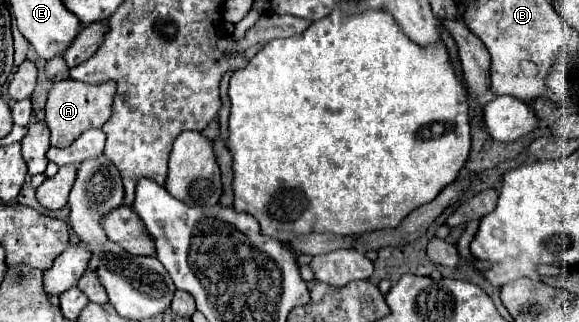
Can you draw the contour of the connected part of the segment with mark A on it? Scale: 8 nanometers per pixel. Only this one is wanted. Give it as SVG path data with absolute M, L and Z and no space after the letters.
M59 81L53 85L45 105L45 125L51 131L53 147L69 147L83 131L93 127L103 127L111 117L111 105L115 95L115 83L107 81L101 85L87 85L81 81Z

